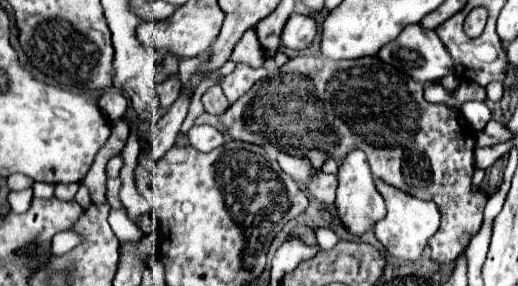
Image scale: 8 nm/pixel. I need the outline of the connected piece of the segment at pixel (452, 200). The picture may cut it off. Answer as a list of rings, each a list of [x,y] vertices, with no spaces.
[[[297,55],[265,79],[257,81],[251,91],[231,105],[225,115],[215,117],[215,127],[233,139],[255,145],[273,145],[277,151],[309,159],[317,169],[329,157],[341,159],[355,149],[365,151],[375,179],[437,205],[441,213],[441,227],[429,239],[431,259],[437,263],[453,263],[465,251],[471,237],[481,229],[487,193],[471,181],[473,139],[467,139],[467,121],[463,123],[459,109],[427,103],[421,83],[383,63],[377,55],[353,61],[331,61],[323,55]]]

